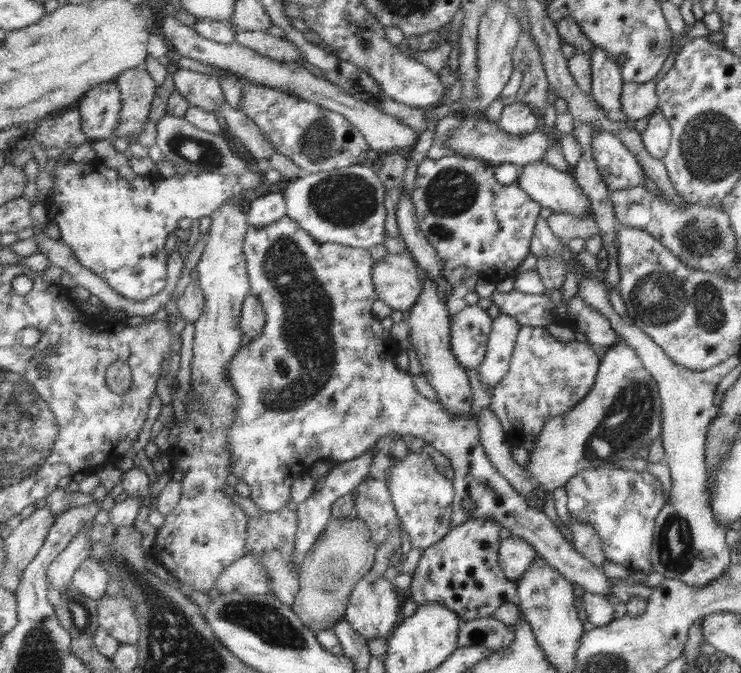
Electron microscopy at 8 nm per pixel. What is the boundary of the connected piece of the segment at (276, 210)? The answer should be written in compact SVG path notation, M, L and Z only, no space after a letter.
M267 193L249 203L248 224L257 227L267 226L287 215L287 211L284 194Z

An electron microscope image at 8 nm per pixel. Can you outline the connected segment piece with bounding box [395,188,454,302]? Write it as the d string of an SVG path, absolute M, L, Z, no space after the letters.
M405 188L400 190L398 198L398 208L396 210L398 228L401 234L403 244L410 251L409 254L416 260L419 266L425 270L425 275L435 279L437 290L441 298L447 302L452 296L453 289L445 288L445 269L444 262L439 256L437 249L427 240L425 233L422 231L419 217L412 199Z

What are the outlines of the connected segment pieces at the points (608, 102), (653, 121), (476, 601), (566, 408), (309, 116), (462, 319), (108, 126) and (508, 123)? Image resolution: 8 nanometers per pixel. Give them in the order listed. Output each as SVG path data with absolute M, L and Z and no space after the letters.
M593 46L593 90L595 100L605 109L605 112L614 121L627 123L632 127L632 121L624 115L621 104L623 78L620 66L609 53Z
M657 111L649 115L645 129L640 132L640 138L645 151L651 157L661 160L670 144L670 128L667 120Z
M472 519L451 530L439 544L423 550L406 596L419 605L446 604L447 608L452 608L459 614L463 622L494 617L495 611L508 602L519 604L518 583L511 580L505 570L501 569L500 550L503 540L500 527L501 522L493 519Z
M522 325L509 372L494 388L490 404L513 445L531 452L545 424L572 411L593 390L602 359L591 345L576 339L559 341L545 327Z
M248 86L242 88L241 110L262 130L265 137L275 145L277 153L289 157L303 173L318 173L323 171L336 171L359 162L359 157L370 154L369 142L365 139L364 133L356 125L339 112L318 105L313 101L306 101L297 94L285 93L279 89L255 88Z
M467 305L452 315L453 352L464 368L475 370L484 362L493 323L487 309L476 305Z
M115 81L103 82L103 84L99 84L99 86L87 91L74 107L79 108L84 117L84 133L89 137L89 140L111 138L120 123L122 92Z
M516 101L503 106L500 119L497 124L507 132L515 135L527 135L535 132L539 126L541 114L528 104Z

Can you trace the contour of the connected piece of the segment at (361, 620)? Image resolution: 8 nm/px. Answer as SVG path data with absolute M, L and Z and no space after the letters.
M371 571L353 589L345 618L365 640L388 639L401 623L402 599L391 582L387 581L383 575Z

